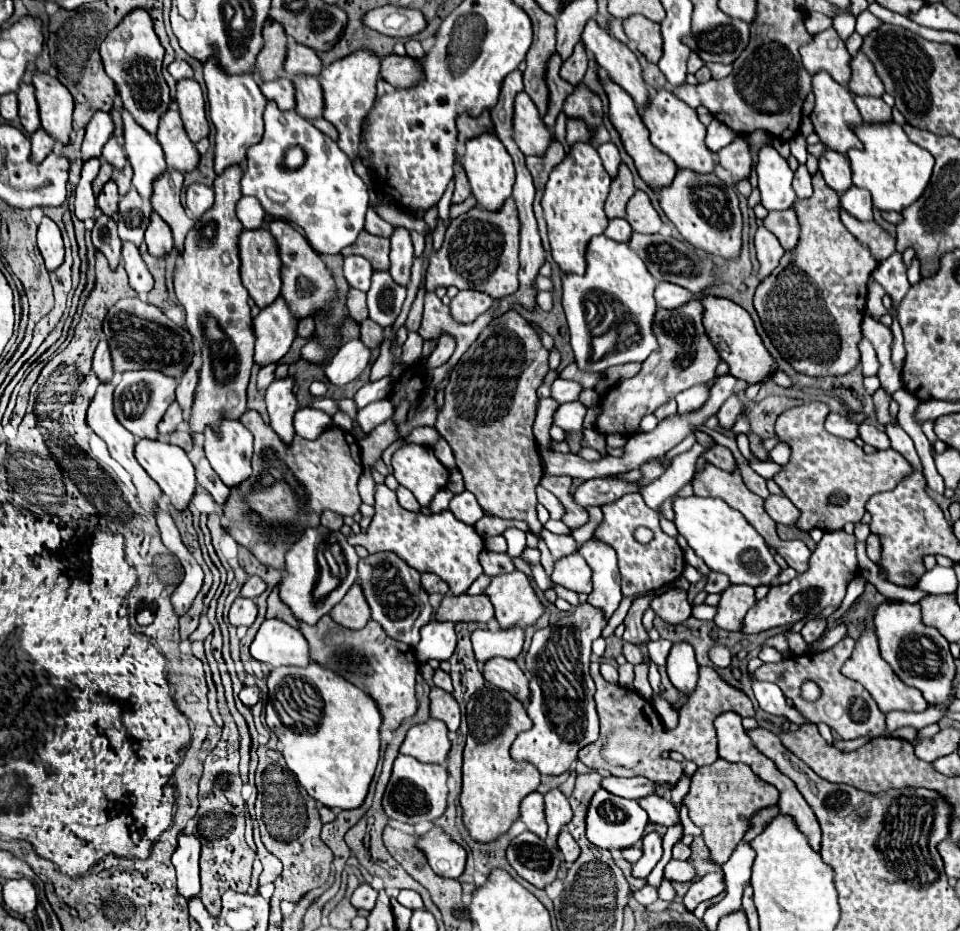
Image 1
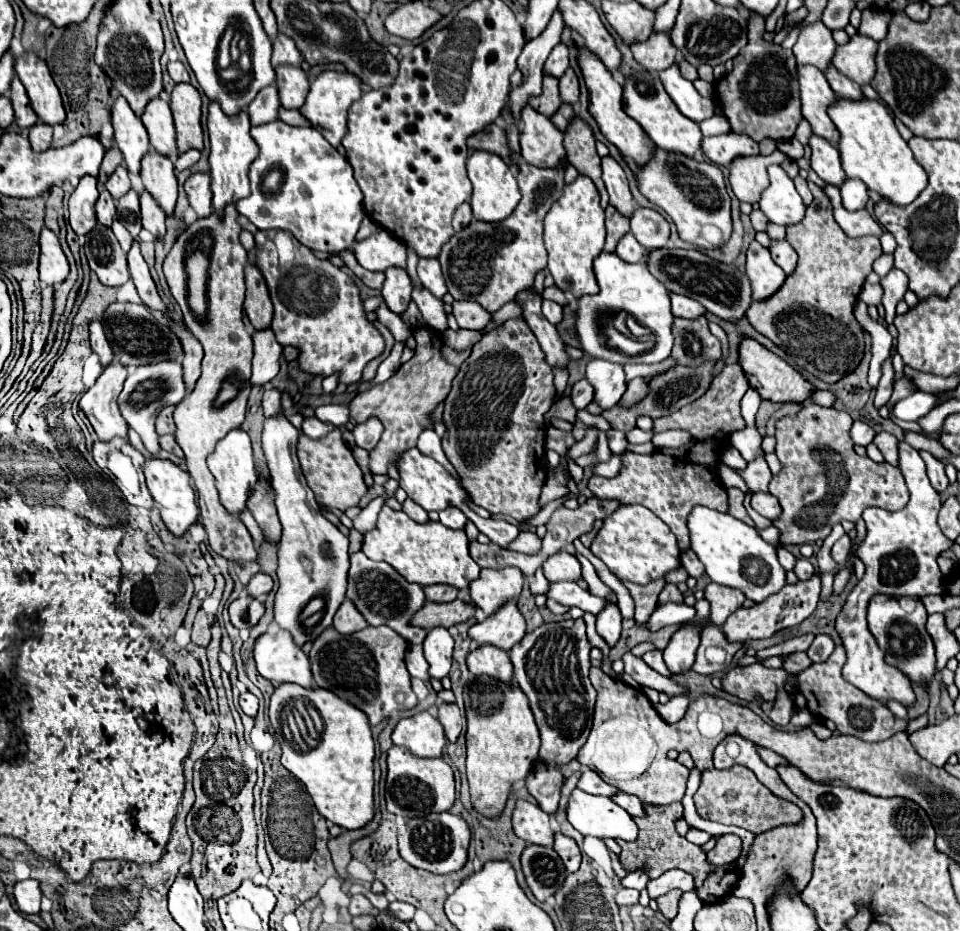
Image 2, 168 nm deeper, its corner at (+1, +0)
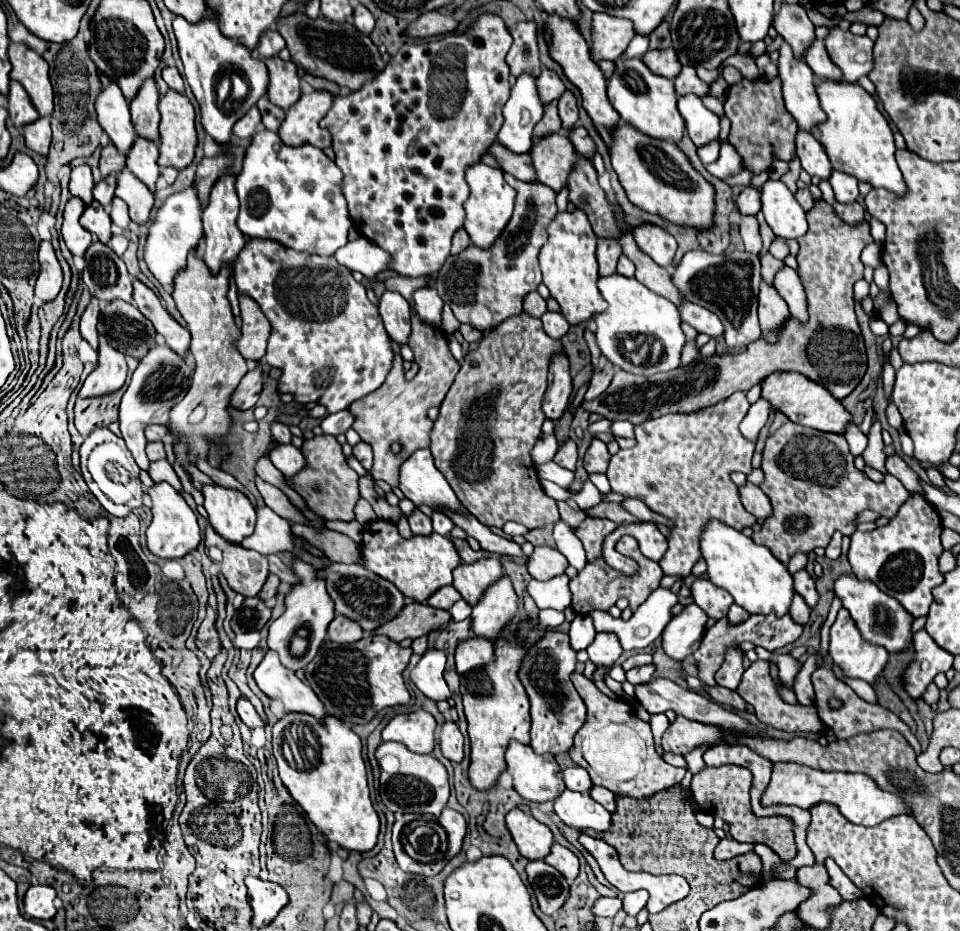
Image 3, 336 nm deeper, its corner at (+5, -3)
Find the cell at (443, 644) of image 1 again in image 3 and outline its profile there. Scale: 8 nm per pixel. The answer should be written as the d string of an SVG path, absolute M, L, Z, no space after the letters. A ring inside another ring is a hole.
M428 648L420 662L412 668L412 682L416 688L426 694L430 700L446 700L450 696L450 688L442 676L446 664L446 654L438 648Z

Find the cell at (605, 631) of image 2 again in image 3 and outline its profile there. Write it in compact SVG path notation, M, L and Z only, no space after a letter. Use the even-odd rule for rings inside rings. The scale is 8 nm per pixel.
M598 632L594 642L586 650L588 650L590 660L596 666L612 666L622 654L622 646L616 634L608 634L608 632Z

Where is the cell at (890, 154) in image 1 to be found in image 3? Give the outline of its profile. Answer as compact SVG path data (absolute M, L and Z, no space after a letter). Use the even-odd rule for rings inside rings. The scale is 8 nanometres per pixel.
M816 82L820 106L828 120L818 126L818 140L826 148L826 154L834 170L854 176L860 182L868 182L872 188L886 188L898 196L908 192L904 176L894 158L896 146L888 120L880 114L876 100L852 82Z

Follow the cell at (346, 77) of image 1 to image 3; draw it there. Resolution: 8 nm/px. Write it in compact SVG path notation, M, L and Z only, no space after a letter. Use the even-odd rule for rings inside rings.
M314 90L310 94L302 94L300 100L288 108L286 118L280 126L280 138L288 146L300 146L310 142L318 148L332 146L332 136L326 128L320 126L320 120L334 104L334 94L328 90Z

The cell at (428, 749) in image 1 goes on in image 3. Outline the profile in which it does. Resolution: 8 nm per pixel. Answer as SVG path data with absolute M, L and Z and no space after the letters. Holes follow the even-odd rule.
M416 710L410 714L394 716L382 730L384 742L402 742L408 750L418 754L432 754L436 744L436 720L426 710Z

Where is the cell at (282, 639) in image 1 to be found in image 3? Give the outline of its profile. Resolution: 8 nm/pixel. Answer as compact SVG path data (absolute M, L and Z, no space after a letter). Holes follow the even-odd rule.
M266 650L262 662L254 670L256 684L270 698L280 698L286 712L308 712L324 718L326 710L314 690L292 670L284 668L274 650Z

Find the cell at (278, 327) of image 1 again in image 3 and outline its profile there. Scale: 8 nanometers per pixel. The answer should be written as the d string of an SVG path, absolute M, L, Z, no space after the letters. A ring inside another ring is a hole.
M256 364L256 368L248 370L240 380L236 394L232 394L232 406L240 410L252 408L260 396L260 390L262 390L262 368L260 364Z

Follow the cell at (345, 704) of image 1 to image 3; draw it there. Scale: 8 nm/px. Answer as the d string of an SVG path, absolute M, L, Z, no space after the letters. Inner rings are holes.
M284 714L284 718L280 718L274 724L272 734L274 734L274 756L278 762L280 778L282 778L284 786L290 790L294 802L300 804L300 808L314 822L314 826L324 836L328 836L328 840L340 844L342 848L358 850L358 852L366 852L366 850L374 848L378 832L380 832L380 820L378 820L378 814L372 806L370 792L368 792L366 764L362 758L360 736L350 726L346 726L340 718L330 716L330 714L324 716L324 720L318 720L310 714ZM296 718L300 718L300 722L306 722L312 726L312 730L316 732L318 742L322 746L320 762L310 770L292 768L280 750L282 732L288 724L296 722Z

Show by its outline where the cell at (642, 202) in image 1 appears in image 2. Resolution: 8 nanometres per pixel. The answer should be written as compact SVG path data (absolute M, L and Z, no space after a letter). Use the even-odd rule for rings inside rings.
M638 207L630 219L630 233L646 251L654 251L668 245L670 225L658 211Z

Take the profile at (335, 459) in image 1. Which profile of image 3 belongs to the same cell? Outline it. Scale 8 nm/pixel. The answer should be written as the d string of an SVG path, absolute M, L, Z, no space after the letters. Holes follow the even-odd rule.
M320 434L304 439L301 452L306 458L306 466L296 474L296 492L306 500L312 512L326 520L352 520L354 504L360 498L358 474L346 464L342 448L332 434Z

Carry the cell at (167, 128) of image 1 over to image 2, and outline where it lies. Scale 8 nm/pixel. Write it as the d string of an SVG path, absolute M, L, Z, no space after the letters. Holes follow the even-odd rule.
M162 97L152 99L152 103L148 103L140 119L148 131L152 147L170 159L176 159L178 151L176 151L176 139L174 139L176 137L174 119L168 103Z

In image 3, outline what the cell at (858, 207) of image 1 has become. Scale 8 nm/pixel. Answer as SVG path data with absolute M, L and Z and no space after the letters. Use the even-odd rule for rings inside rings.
M834 170L832 176L830 176L830 184L832 184L836 200L840 204L856 202L856 198L858 198L858 182L856 182L856 178L852 178L848 174L840 174L840 172Z

